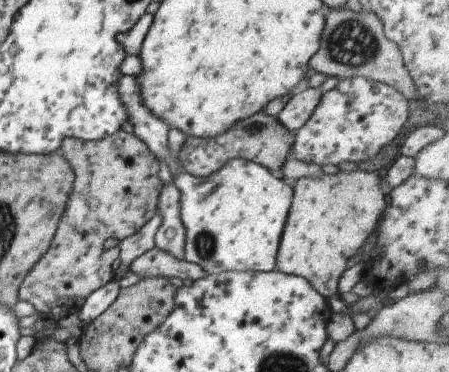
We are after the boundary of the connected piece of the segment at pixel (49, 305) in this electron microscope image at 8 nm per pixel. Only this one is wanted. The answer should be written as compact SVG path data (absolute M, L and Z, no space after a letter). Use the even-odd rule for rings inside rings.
M117 130L115 134L93 141L63 138L59 153L73 171L73 186L47 252L32 266L18 288L18 300L26 300L34 306L37 314L53 320L78 311L89 294L109 282L114 272L111 264L119 256L119 243L135 234L147 220L151 220L151 216L157 212L161 188L157 177L157 160L133 133ZM61 276L69 280L65 282L69 288L67 296L61 292Z

